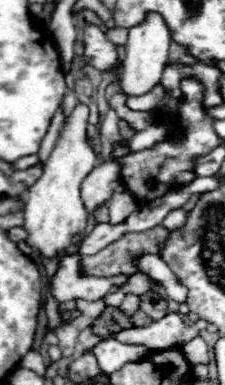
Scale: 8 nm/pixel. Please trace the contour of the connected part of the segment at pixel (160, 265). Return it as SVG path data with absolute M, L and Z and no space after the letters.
M139 254L133 258L133 264L149 274L155 282L159 282L163 286L163 290L167 292L169 298L173 298L175 302L185 302L187 298L187 288L181 286L175 278L175 274L171 272L171 268L161 260L161 256L157 254Z

